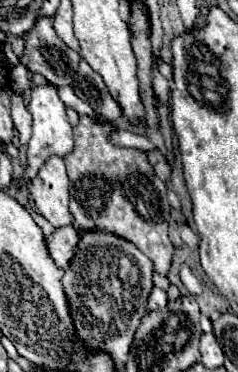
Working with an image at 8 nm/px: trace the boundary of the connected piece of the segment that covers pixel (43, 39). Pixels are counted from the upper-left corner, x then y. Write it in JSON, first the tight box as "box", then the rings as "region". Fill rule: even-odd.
{"box":[19,16,81,86],"region":[[[53,16],[37,18],[33,30],[25,36],[25,50],[19,62],[31,72],[45,76],[49,82],[63,86],[71,84],[81,56],[65,46],[63,62],[63,40],[53,28]]]}

